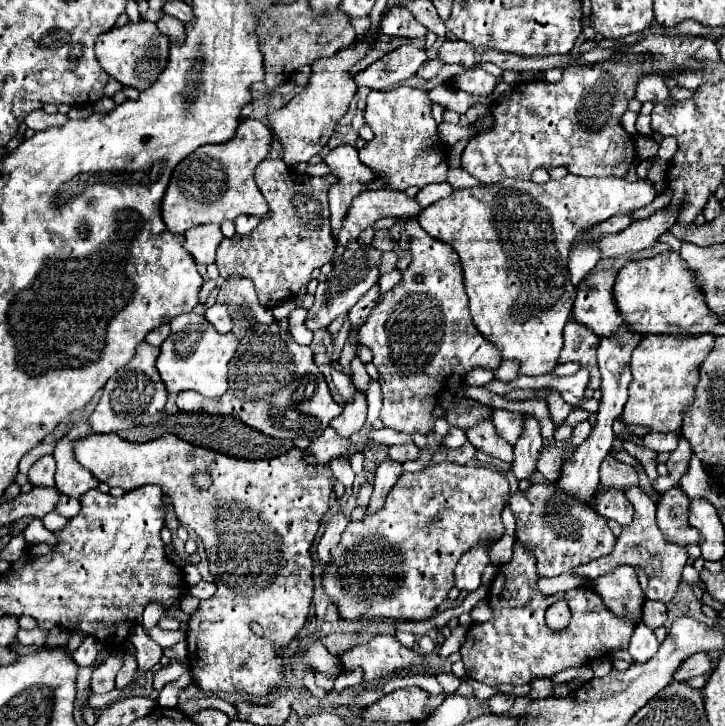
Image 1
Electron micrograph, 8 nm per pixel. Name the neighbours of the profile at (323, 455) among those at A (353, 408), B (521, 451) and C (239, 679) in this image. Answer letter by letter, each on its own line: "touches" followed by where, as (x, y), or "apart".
A: touches (338, 433)
B: apart
C: touches (309, 462)

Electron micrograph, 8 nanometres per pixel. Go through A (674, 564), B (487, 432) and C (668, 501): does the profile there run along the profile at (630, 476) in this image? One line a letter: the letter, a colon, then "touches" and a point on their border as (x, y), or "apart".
A: touches (630, 486)
B: apart
C: apart

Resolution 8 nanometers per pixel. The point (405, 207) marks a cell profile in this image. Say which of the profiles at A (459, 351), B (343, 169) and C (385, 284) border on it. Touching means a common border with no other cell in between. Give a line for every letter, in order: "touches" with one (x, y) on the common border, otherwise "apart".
A: touches (406, 217)
B: touches (348, 211)
C: apart

